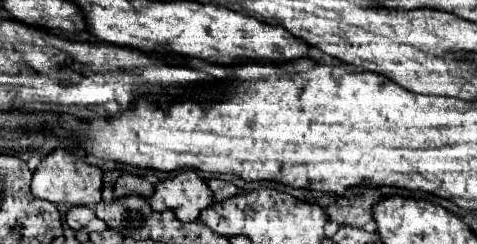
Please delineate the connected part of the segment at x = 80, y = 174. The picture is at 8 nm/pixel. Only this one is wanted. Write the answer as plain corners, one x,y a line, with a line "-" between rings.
56,149
50,155
46,155
42,163
36,167
32,177
32,195
52,203
64,203
68,207
72,205
94,207
102,199
102,169
86,163
80,155
72,151

